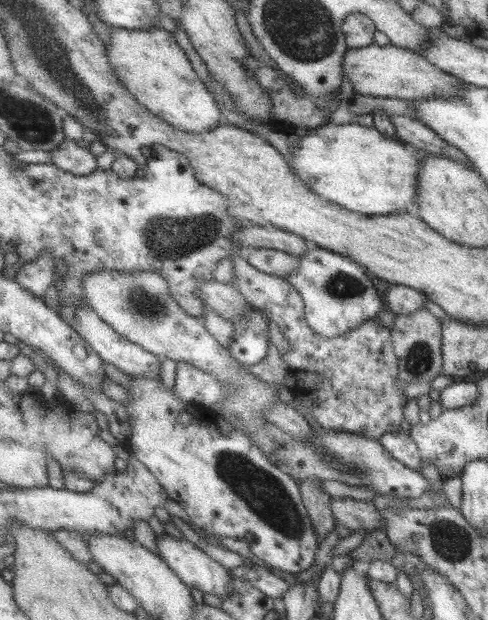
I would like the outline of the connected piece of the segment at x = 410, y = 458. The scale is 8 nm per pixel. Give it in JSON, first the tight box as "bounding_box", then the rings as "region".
{"bounding_box":[377,429,421,470],"region":[[[400,429],[395,433],[383,433],[377,440],[381,443],[381,447],[399,463],[414,470],[421,469],[421,465],[419,465],[421,455],[419,455],[413,440],[408,436],[406,429]]]}

